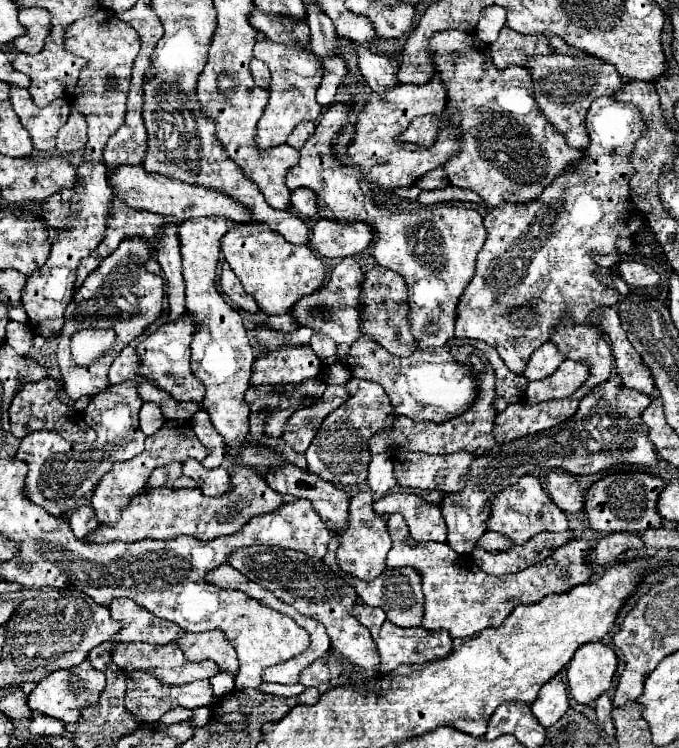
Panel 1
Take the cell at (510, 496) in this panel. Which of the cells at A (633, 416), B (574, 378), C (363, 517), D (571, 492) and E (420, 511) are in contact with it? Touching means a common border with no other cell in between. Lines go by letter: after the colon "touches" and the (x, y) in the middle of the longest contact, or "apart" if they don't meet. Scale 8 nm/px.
A: touches (500, 492)
B: apart
C: apart
D: touches (553, 501)
E: apart

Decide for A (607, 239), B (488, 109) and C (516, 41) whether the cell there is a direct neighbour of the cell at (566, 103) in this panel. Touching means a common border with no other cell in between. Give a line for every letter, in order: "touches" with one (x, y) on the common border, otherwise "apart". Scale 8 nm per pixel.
A: touches (585, 118)
B: touches (546, 117)
C: touches (537, 55)

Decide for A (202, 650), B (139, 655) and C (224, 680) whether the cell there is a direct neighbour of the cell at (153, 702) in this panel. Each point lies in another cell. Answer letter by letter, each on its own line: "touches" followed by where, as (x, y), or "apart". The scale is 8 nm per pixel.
A: apart
B: touches (162, 682)
C: touches (212, 689)

